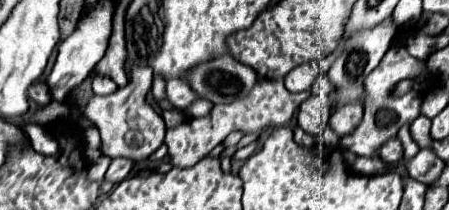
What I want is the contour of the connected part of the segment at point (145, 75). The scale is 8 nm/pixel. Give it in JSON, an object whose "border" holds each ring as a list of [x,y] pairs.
{"border":[[[130,66],[130,82],[126,88],[120,88],[108,96],[94,96],[88,100],[86,108],[84,108],[84,116],[88,120],[92,120],[98,130],[100,130],[100,152],[108,158],[130,158],[134,162],[138,160],[146,160],[156,148],[160,148],[160,144],[164,142],[164,120],[154,112],[154,108],[146,102],[146,94],[152,88],[152,72],[150,68],[134,68]]]}

